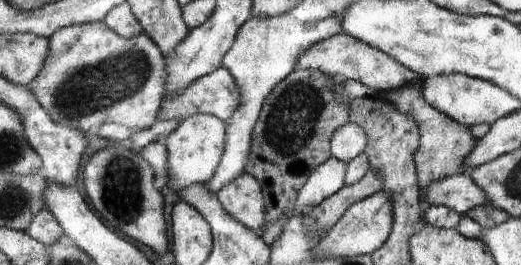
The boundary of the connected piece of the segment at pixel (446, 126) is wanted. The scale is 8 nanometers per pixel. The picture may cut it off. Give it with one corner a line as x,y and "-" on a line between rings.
404,86
402,89
383,91
381,98
392,103
398,111
406,113
408,117
414,118
417,121
418,127
421,130
421,144
418,153
414,155
417,162
417,174
421,191
428,189
428,185
432,181
440,181
444,177
452,177
452,175
466,175
469,173
468,167
464,165
466,157
476,149
478,139
472,133
471,128
454,121
442,111
434,109
424,97
423,89
416,87

